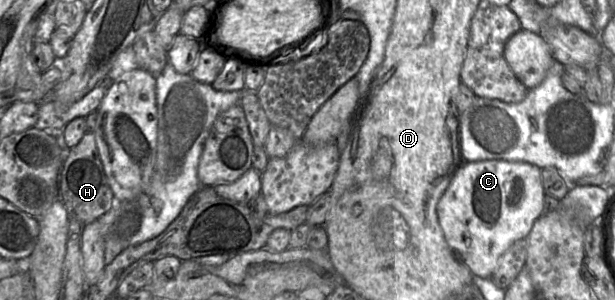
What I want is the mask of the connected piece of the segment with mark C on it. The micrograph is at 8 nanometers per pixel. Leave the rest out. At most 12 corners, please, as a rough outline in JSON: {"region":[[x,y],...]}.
{"region":[[464,161],[437,203],[473,276],[545,212],[541,169]]}

